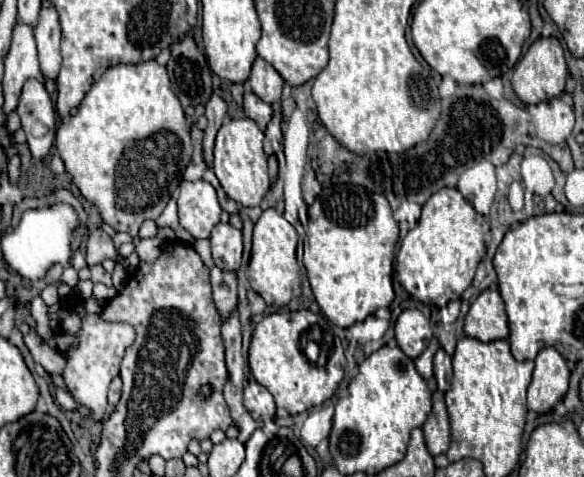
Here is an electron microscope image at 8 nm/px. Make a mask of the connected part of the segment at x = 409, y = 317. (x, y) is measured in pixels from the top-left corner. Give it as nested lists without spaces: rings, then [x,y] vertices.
[[[405,310],[395,324],[395,340],[399,348],[409,356],[417,358],[423,354],[427,344],[431,342],[431,326],[429,320],[419,310]]]

